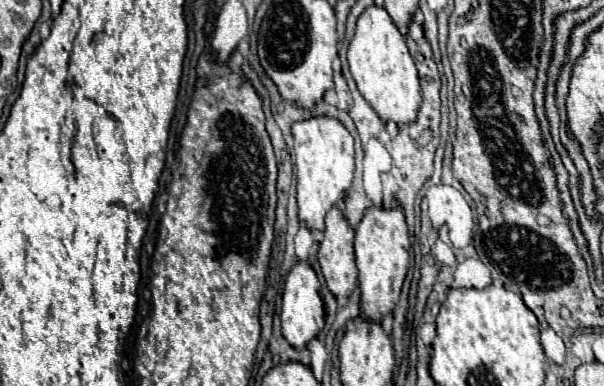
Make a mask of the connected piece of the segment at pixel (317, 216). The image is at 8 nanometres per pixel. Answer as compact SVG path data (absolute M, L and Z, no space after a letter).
M310 117L292 125L294 155L298 169L298 217L310 229L324 231L324 217L332 205L346 197L354 173L354 139L340 119Z

